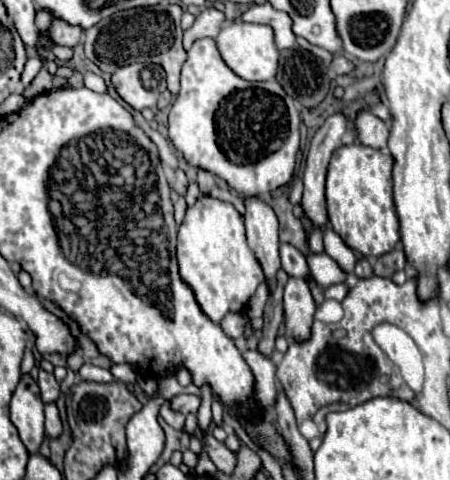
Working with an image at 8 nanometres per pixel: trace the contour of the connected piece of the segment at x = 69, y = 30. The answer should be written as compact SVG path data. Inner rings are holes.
M53 18L53 24L51 24L51 30L49 30L49 40L45 42L43 38L39 38L39 48L41 46L53 46L53 44L61 44L61 46L69 46L73 48L75 44L81 42L83 38L83 30L79 26L69 26L67 22L59 20L59 18Z

